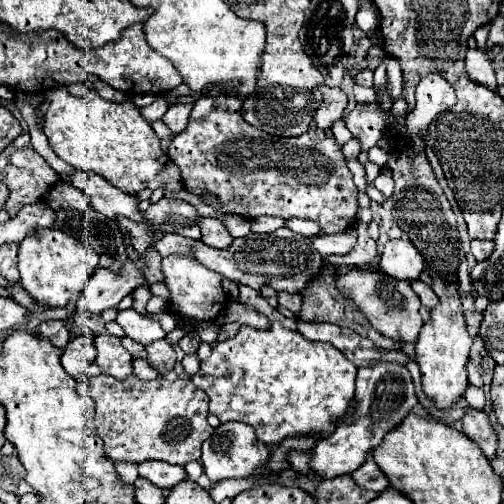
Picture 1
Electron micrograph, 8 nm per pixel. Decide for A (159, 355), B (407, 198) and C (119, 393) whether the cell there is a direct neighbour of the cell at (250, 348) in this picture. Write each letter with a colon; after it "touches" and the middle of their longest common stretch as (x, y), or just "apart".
A: apart
B: apart
C: touches (204, 393)

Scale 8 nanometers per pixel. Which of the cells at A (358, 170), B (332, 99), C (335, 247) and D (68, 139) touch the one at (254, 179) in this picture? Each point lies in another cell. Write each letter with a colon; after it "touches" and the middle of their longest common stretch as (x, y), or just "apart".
A: touches (351, 175)
B: touches (318, 126)
C: touches (337, 233)
D: touches (177, 166)

